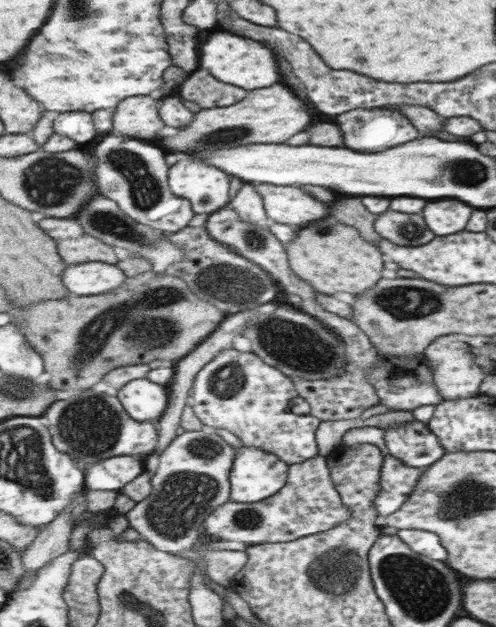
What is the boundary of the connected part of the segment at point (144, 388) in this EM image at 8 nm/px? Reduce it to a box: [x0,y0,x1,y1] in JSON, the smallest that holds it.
[119,377,169,422]

